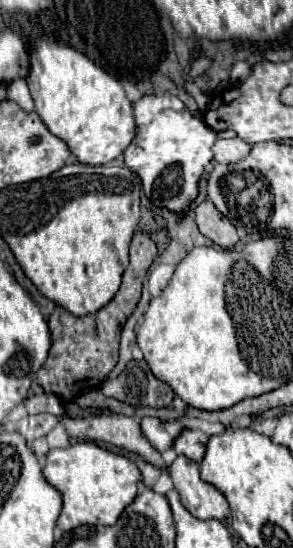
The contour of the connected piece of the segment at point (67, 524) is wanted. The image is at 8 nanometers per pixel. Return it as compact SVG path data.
M77 441L65 449L49 451L43 475L63 495L63 509L57 521L63 531L71 531L77 525L115 525L123 509L137 497L141 485L141 471L131 459L91 441Z

